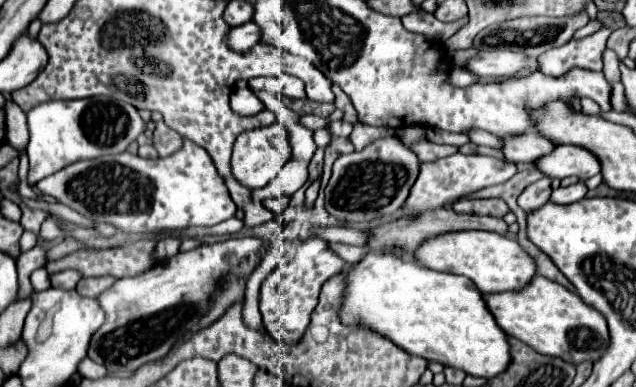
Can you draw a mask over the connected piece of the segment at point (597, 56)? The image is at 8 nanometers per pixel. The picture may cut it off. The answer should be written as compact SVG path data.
M602 29L584 39L570 39L556 49L548 49L548 53L538 57L540 71L552 77L560 77L574 67L602 71L602 51L606 49L606 39L610 33L610 29Z

